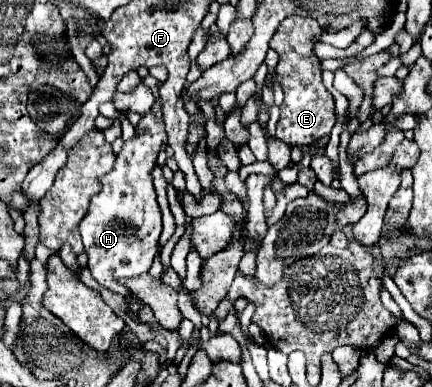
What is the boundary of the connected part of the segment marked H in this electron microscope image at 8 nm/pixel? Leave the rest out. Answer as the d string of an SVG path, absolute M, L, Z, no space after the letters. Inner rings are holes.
M152 114L142 116L140 124L136 126L136 138L130 142L124 142L124 148L116 156L114 170L102 178L102 190L92 198L90 210L84 216L84 220L80 222L82 242L84 242L84 250L88 254L88 268L94 276L94 280L98 280L104 288L108 288L112 292L120 292L120 294L130 292L124 284L120 284L120 280L128 280L128 278L146 274L152 266L156 252L158 252L158 238L162 232L162 212L156 202L156 192L152 186L150 172L156 164L156 156L158 156L158 150L162 144L166 144L164 124L154 120Z

